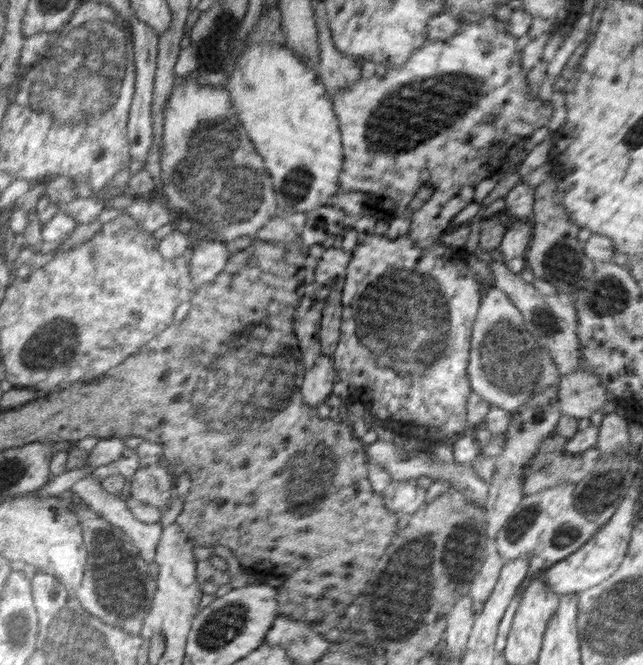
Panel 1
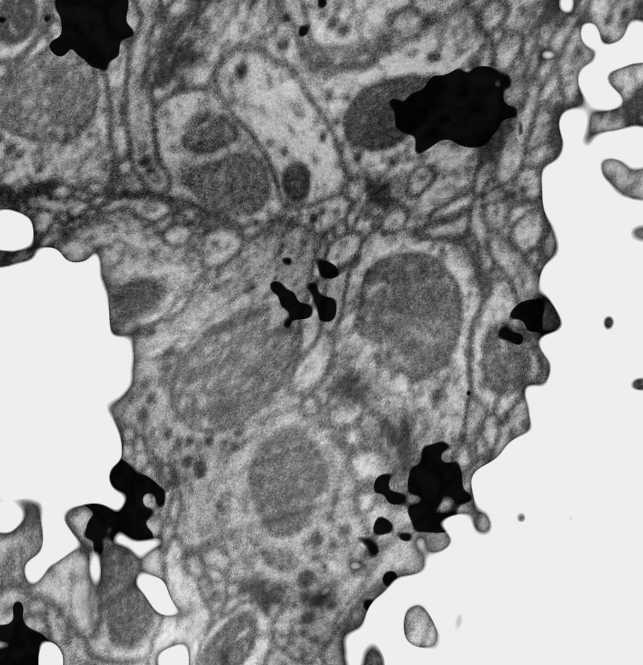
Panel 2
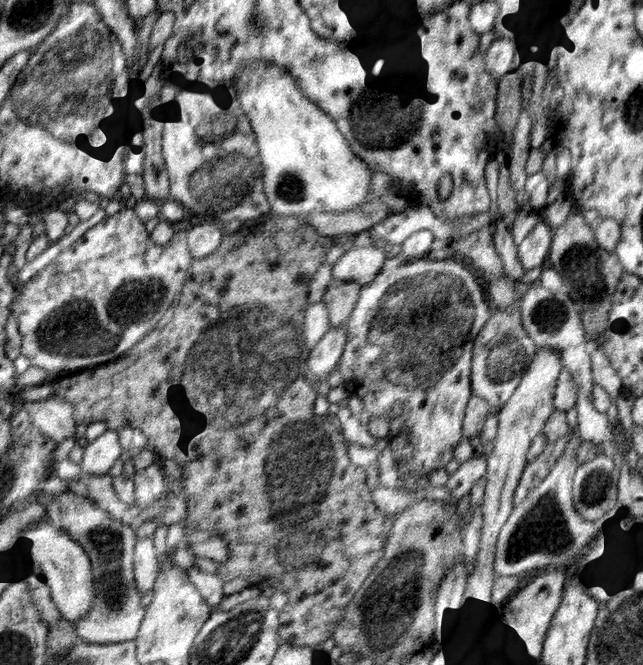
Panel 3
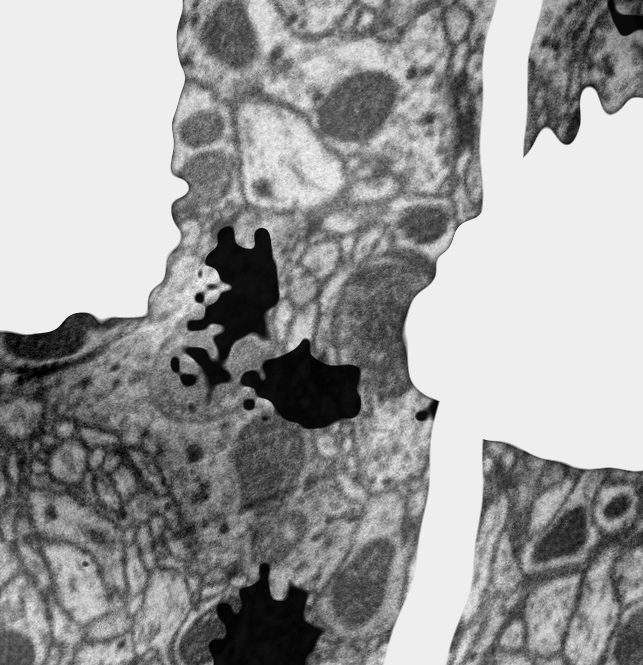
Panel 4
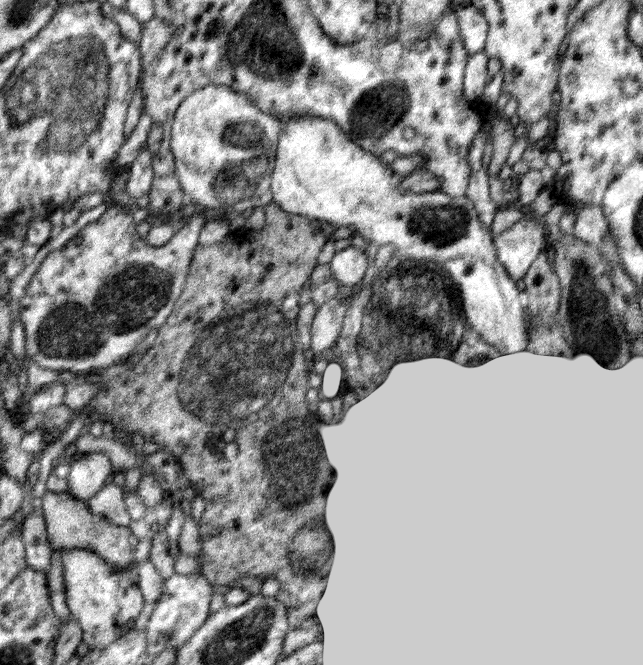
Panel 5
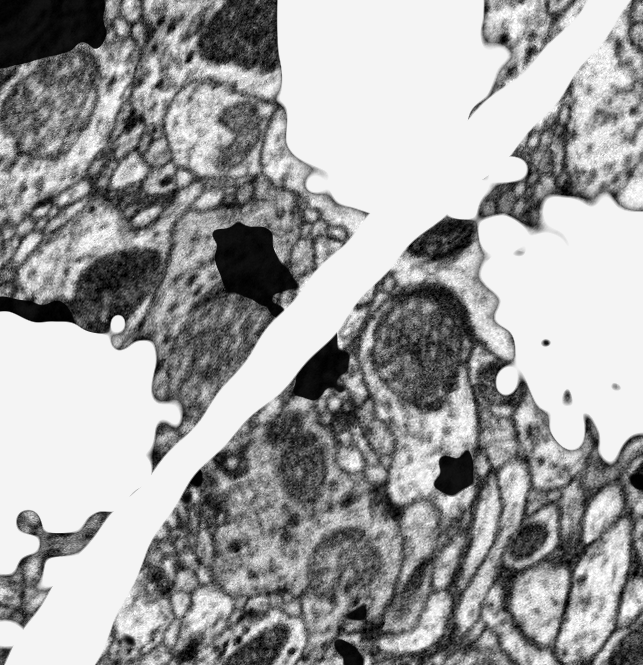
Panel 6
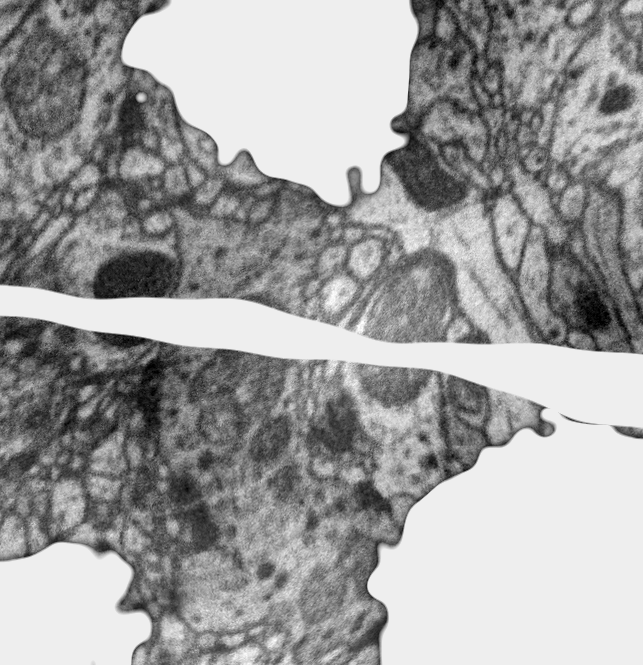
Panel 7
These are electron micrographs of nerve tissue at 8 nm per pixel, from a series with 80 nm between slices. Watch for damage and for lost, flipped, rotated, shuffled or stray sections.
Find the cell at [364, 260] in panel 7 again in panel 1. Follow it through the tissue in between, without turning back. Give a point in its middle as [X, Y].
[335, 261]

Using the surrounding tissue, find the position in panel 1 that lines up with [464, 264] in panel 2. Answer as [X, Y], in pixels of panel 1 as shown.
[457, 277]

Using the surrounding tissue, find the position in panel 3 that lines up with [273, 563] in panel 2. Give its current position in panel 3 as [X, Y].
[283, 555]

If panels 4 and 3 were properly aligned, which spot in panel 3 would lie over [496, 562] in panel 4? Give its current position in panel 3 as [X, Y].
[472, 560]

